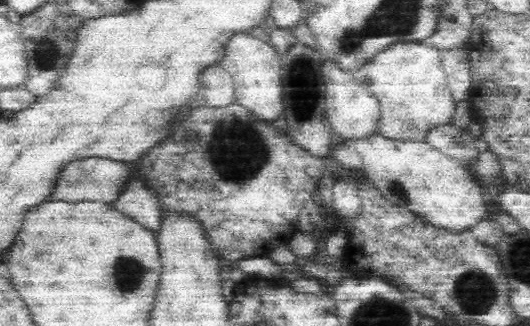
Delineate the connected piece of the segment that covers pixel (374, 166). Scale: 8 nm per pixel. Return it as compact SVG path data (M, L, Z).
M373 133L352 142L361 155L364 180L369 181L389 204L403 205L409 211L429 217L431 223L451 231L461 231L487 217L489 211L485 207L489 199L487 195L481 195L479 185L473 183L467 171L470 165L461 165L425 141L399 141Z

